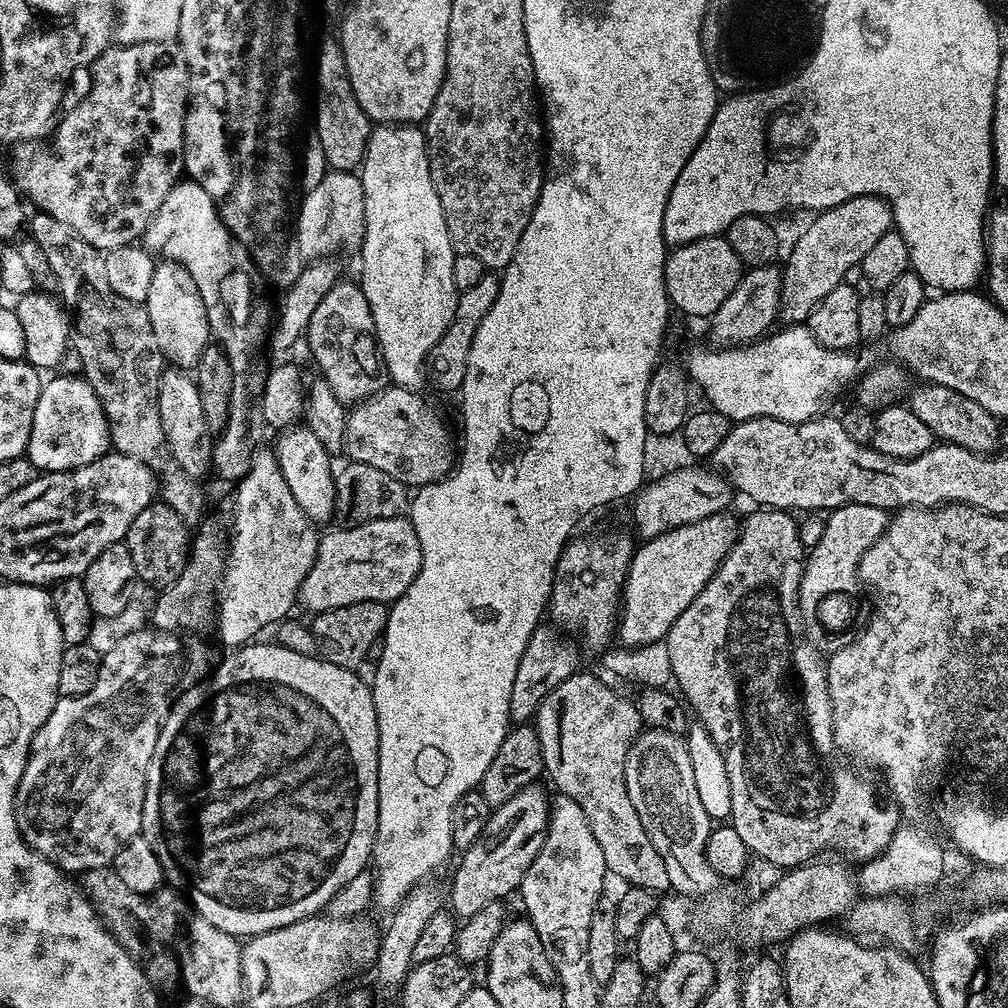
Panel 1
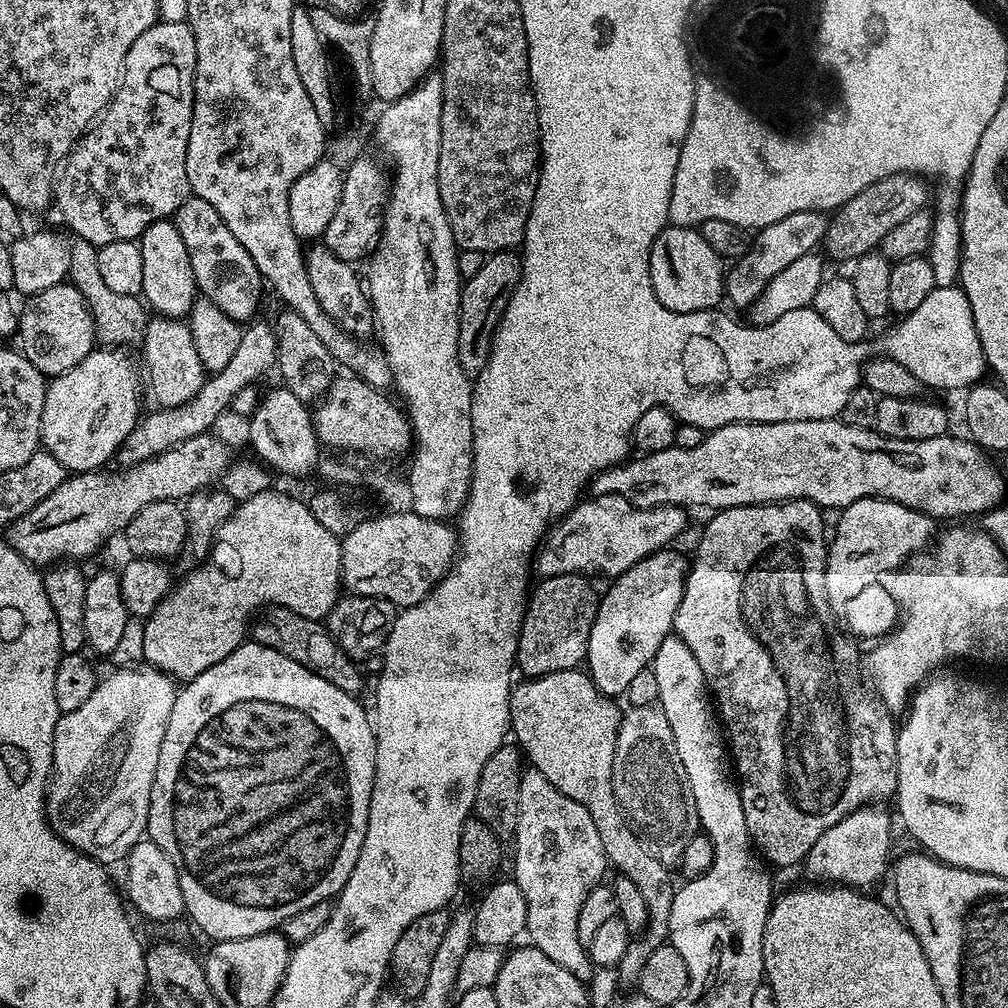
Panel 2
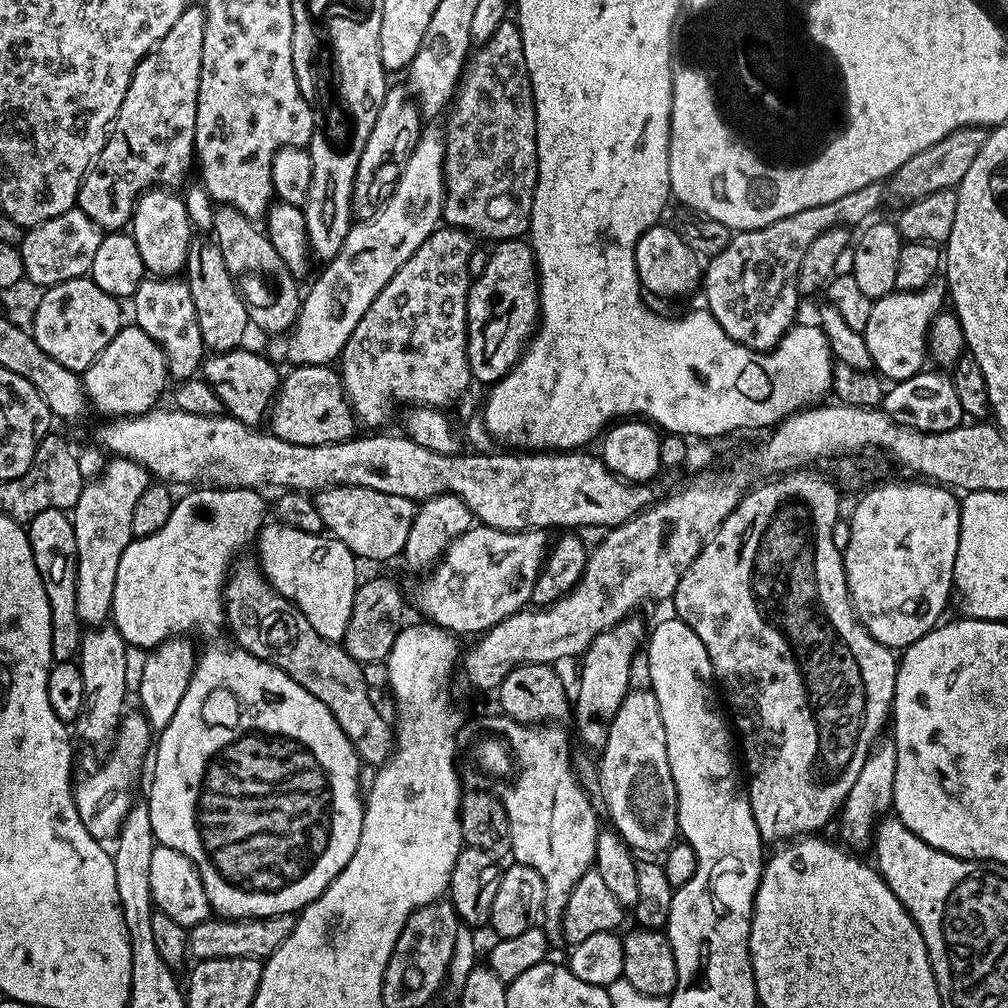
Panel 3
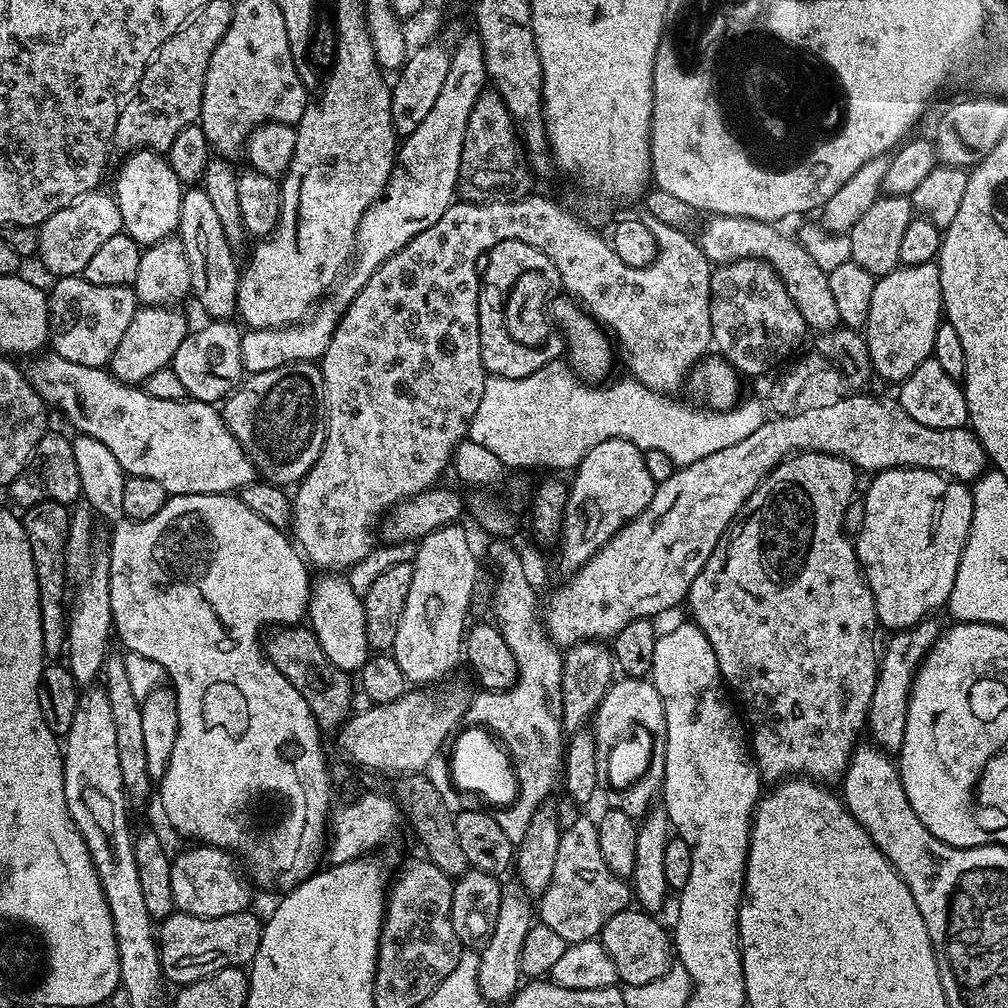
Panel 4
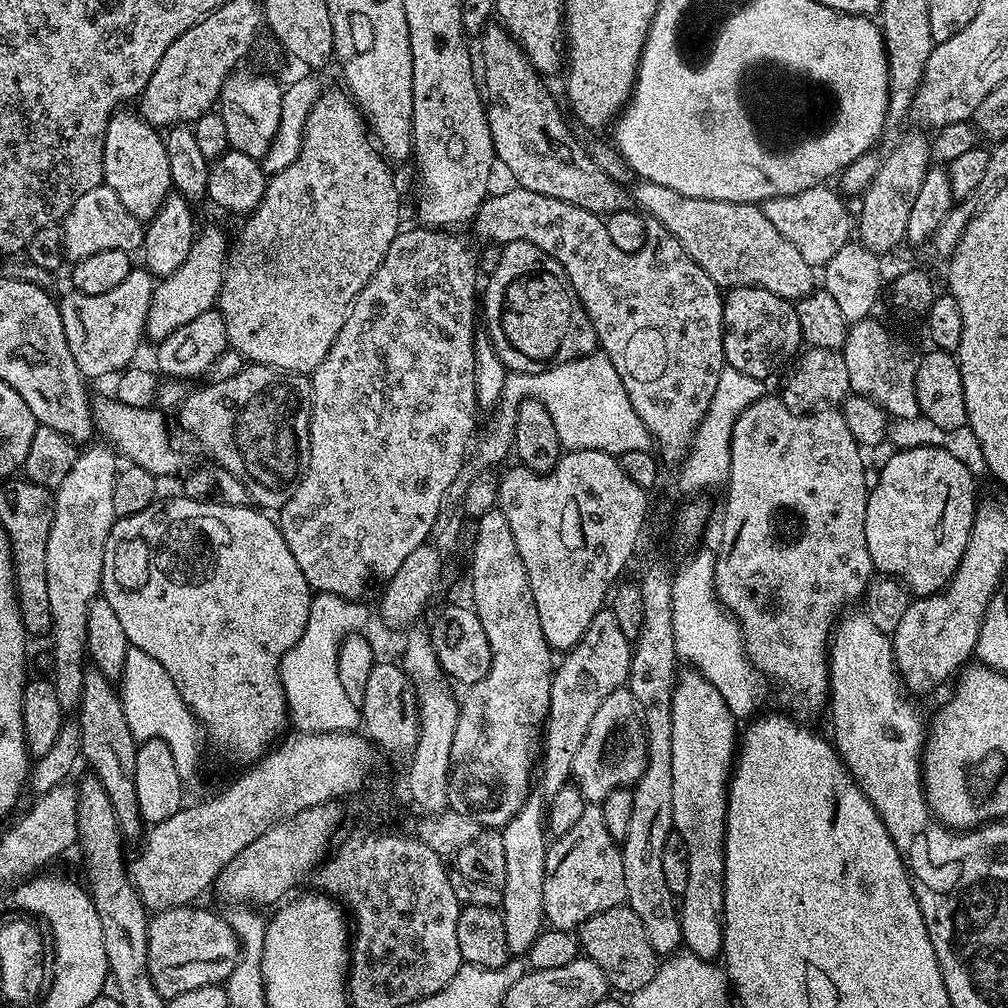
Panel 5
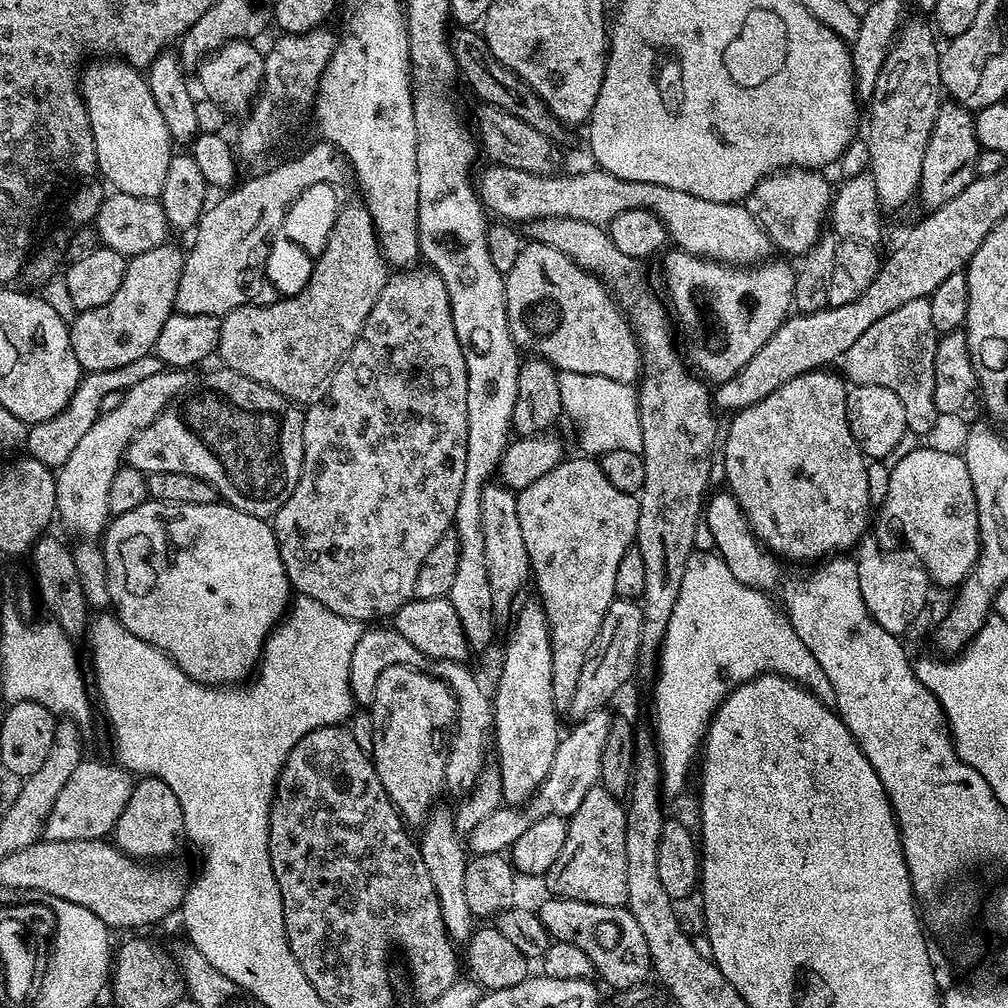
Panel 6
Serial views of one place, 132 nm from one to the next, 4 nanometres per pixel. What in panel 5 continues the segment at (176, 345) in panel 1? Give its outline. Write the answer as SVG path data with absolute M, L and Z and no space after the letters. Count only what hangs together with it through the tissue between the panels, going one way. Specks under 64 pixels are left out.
M117 111L110 118L104 135L104 183L118 199L122 206L130 210L141 222L147 222L158 214L162 202L173 191L170 178L170 162L166 158L164 136L135 111Z

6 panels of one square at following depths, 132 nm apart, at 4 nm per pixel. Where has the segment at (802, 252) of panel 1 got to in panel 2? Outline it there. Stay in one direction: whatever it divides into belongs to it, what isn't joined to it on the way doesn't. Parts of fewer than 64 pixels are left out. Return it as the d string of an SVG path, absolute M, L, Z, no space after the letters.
M898 171L868 184L866 190L855 192L842 207L835 209L834 215L829 219L822 241L822 248L825 248L823 251L829 257L832 255L836 262L858 260L867 252L877 251L882 238L886 238L886 234L890 234L890 230L898 226L898 222L910 218L910 214L921 211L927 205L924 203L928 200L928 188L919 179L923 180L911 171Z

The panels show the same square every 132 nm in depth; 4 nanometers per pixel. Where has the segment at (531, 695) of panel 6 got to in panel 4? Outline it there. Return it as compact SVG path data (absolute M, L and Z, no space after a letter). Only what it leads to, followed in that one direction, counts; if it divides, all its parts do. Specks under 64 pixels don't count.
M511 883L503 885L504 893L498 906L498 922L494 922L494 934L490 934L490 942L486 942L486 946L478 952L478 990L482 990L484 997L494 1006L507 1005L517 988L521 987L520 951L534 923L533 901L519 883Z

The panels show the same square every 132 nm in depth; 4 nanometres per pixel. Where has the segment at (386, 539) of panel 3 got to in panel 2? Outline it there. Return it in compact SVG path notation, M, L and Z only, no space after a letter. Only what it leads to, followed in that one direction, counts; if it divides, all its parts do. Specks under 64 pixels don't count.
M216 434L195 436L186 442L177 444L175 448L167 448L162 454L152 456L141 464L125 467L124 472L108 472L109 470L97 470L94 472L78 472L69 475L58 490L50 494L50 498L44 498L42 502L22 518L18 518L6 529L8 545L29 564L33 566L52 566L57 562L80 562L83 556L92 556L112 535L123 533L124 527L150 502L162 502L163 500L175 500L183 502L196 492L205 491L211 480L219 481L233 463L234 457L228 449L228 444Z

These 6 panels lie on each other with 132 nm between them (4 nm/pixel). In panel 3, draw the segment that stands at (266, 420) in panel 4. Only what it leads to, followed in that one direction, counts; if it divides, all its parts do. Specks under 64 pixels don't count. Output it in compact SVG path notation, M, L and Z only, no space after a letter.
M302 364L288 371L292 372L283 373L270 409L271 435L298 446L320 446L353 439L358 421L344 393L339 371L326 364Z

